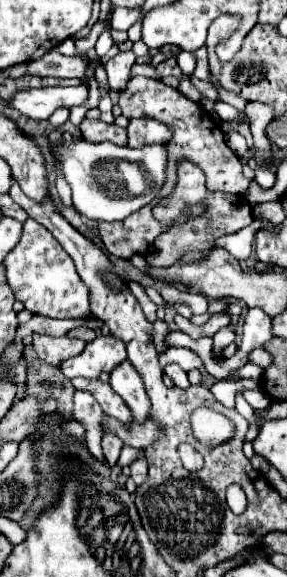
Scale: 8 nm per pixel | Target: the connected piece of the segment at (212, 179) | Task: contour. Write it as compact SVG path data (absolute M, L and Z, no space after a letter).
M133 77L127 85L127 89L121 91L119 105L127 119L133 119L133 117L155 119L155 121L161 121L167 127L171 127L173 137L165 145L169 163L167 163L167 171L165 171L167 181L163 185L163 191L169 191L175 183L173 179L175 179L175 167L177 167L179 157L187 157L189 161L197 163L205 171L207 183L211 189L221 189L221 191L237 193L237 195L243 195L249 189L251 179L247 179L243 175L243 171L241 171L243 165L241 165L239 157L227 147L223 131L215 125L215 121L209 117L209 113L199 103L187 99L179 89L173 89L157 79Z

